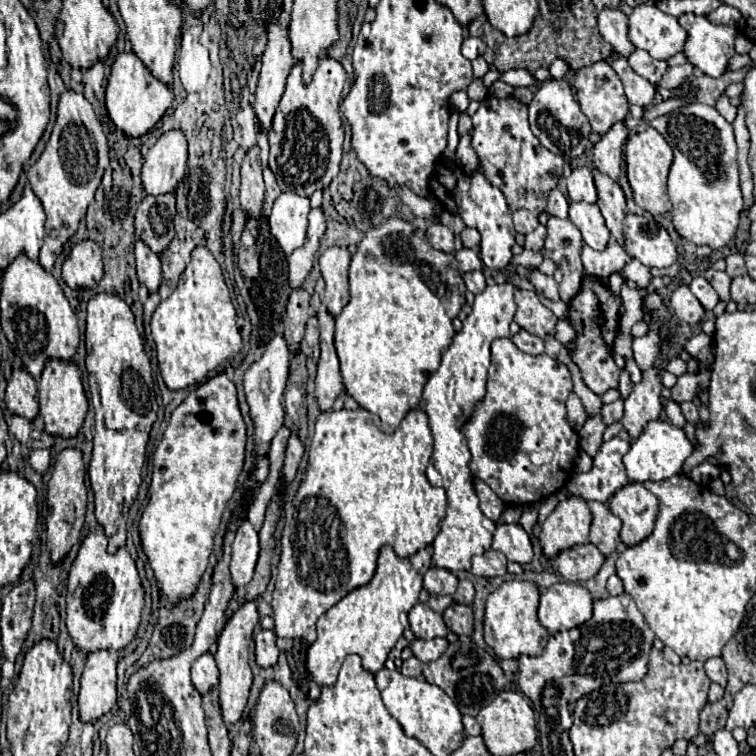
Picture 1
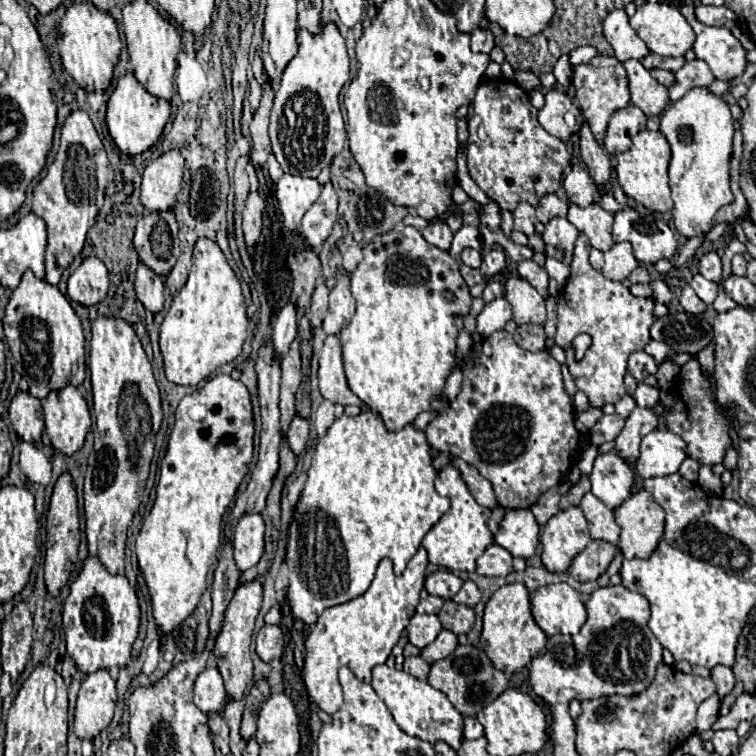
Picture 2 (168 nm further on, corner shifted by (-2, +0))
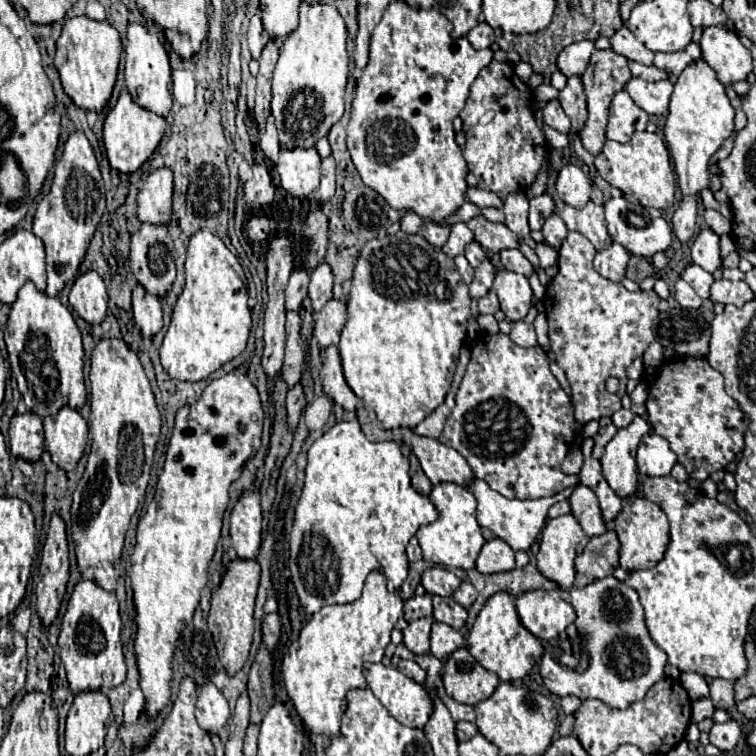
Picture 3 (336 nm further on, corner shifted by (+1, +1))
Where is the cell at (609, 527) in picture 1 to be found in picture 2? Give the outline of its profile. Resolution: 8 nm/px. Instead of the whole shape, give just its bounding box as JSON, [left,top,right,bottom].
[580,492,620,546]

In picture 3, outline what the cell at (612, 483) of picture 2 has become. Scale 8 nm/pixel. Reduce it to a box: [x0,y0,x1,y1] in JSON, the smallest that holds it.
[595,481,621,523]

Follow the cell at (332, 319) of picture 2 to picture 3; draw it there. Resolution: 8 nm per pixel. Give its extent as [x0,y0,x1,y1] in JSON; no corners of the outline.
[313,299,347,349]

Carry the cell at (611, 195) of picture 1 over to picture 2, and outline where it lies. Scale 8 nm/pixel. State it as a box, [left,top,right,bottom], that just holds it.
[580,122,612,192]

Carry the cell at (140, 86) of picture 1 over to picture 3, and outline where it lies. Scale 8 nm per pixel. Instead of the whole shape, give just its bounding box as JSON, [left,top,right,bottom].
[103,91,165,173]

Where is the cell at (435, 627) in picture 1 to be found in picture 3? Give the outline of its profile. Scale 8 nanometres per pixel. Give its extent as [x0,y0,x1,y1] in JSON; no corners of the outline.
[403,619,433,655]

